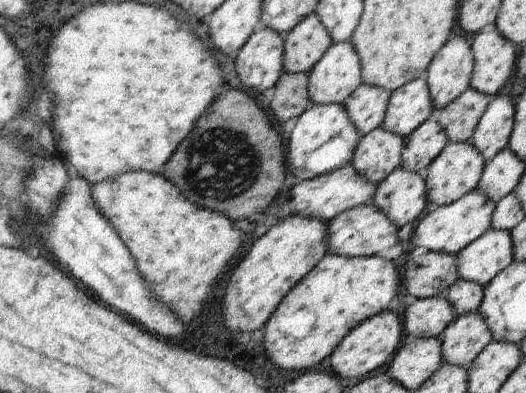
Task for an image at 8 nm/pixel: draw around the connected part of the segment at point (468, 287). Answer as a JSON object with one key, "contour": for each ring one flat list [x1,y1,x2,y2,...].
{"contour":[[458,279,444,293,444,299,454,308,453,316,459,317,478,312,482,302,484,289,476,283]]}

